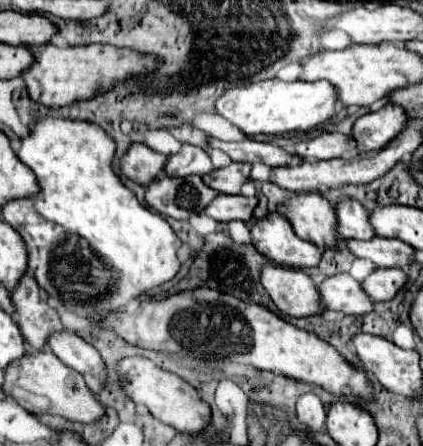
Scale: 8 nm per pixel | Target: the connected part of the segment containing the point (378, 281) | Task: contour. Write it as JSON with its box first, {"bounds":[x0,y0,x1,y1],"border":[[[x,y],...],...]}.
{"bounds":[361,269,407,301],"border":[[[375,269],[365,281],[361,281],[361,287],[373,301],[389,301],[405,281],[407,275],[401,269]]]}

